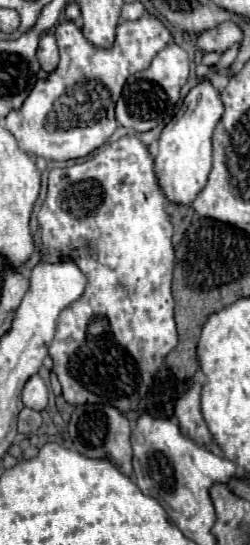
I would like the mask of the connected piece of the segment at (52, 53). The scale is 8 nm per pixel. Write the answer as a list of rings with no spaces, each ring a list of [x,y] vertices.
[[[44,33],[40,37],[40,45],[38,45],[38,61],[40,67],[50,73],[56,69],[58,65],[58,47],[56,47],[56,39],[50,33]]]

